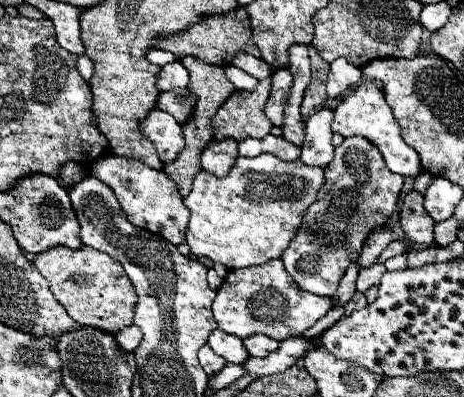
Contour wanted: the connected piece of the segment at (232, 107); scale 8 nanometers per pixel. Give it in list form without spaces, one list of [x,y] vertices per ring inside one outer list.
[[[270,78],[260,80],[254,92],[236,90],[232,96],[220,106],[216,116],[212,118],[214,138],[234,138],[236,142],[250,138],[262,138],[270,134],[270,120],[264,116],[264,104],[270,92]]]

